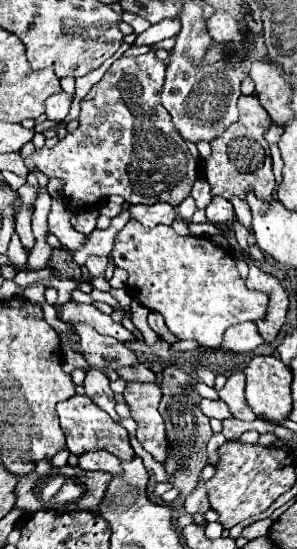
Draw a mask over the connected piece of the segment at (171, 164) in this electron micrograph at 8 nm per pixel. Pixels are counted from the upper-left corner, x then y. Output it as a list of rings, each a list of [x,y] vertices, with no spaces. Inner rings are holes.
[[[153,51],[143,53],[139,57],[121,57],[117,59],[109,71],[103,75],[99,83],[87,93],[81,101],[79,127],[73,133],[67,133],[55,147],[37,149],[33,155],[25,157],[25,167],[29,171],[41,171],[47,179],[57,177],[63,181],[63,197],[67,205],[77,209],[91,209],[85,205],[99,205],[109,195],[123,197],[129,205],[155,205],[165,201],[177,207],[193,187],[197,179],[197,161],[189,153],[183,137],[175,129],[167,109],[161,105],[161,85],[165,81],[165,63],[159,61]],[[123,63],[133,63],[133,69],[127,69]]]

